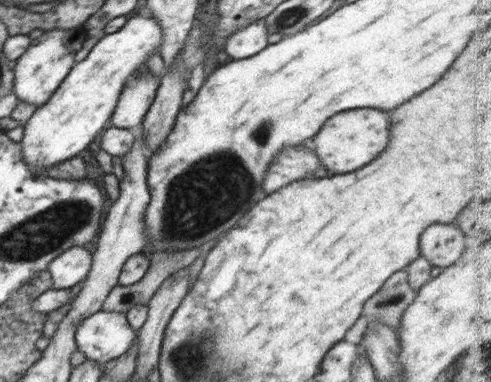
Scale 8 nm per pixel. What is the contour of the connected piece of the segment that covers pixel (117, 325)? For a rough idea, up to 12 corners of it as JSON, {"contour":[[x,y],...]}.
{"contour":[[95,312],[74,337],[87,359],[125,355],[137,332],[120,313]]}

